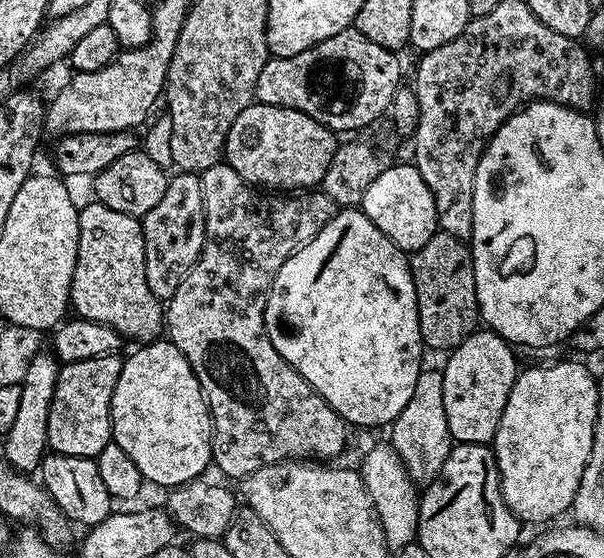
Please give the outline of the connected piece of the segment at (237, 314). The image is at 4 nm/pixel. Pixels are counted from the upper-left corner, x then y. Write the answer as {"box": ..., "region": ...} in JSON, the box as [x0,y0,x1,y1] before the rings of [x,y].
{"box":[165,162,349,478],"region":[[[225,162],[209,166],[209,170],[201,173],[201,179],[203,181],[203,197],[205,198],[205,242],[198,262],[191,267],[190,274],[184,278],[181,286],[177,286],[177,294],[173,294],[173,298],[166,301],[165,332],[171,343],[175,344],[177,350],[181,350],[181,354],[185,354],[185,358],[191,363],[191,368],[195,371],[195,376],[203,388],[207,406],[211,409],[213,421],[211,459],[214,467],[219,467],[227,476],[242,478],[262,468],[278,466],[284,462],[295,462],[300,458],[320,456],[323,459],[320,461],[334,461],[331,459],[341,455],[343,447],[347,444],[349,425],[346,420],[341,418],[341,414],[337,414],[337,410],[333,410],[329,406],[329,402],[325,402],[325,398],[321,398],[316,392],[311,391],[305,378],[301,378],[301,374],[297,374],[297,370],[293,370],[293,366],[289,366],[285,362],[285,358],[281,358],[281,354],[277,354],[265,326],[265,306],[273,282],[277,278],[277,270],[281,270],[281,266],[285,266],[285,262],[302,244],[308,244],[330,222],[337,211],[336,205],[332,204],[331,199],[322,190],[299,190],[294,194],[272,194],[270,191],[260,190],[258,187],[246,184],[241,178],[241,174],[237,174],[237,170],[233,170]]]}

